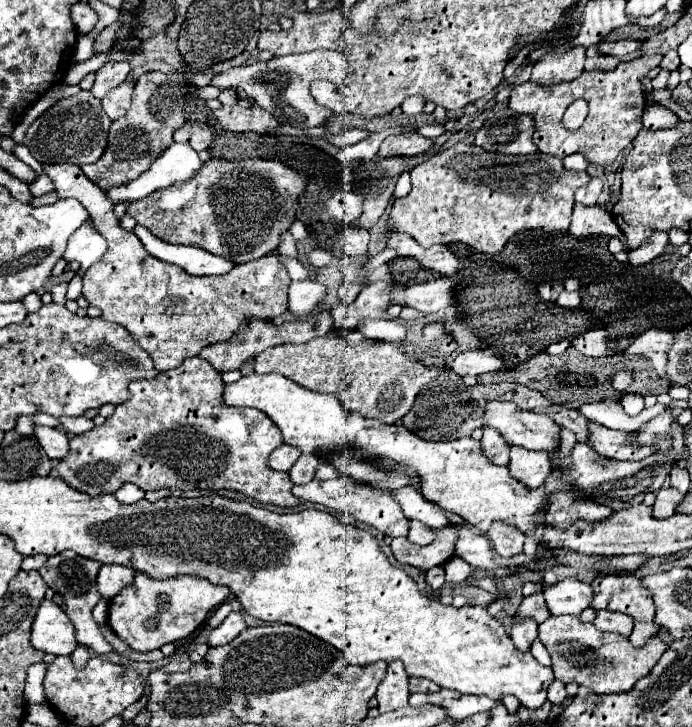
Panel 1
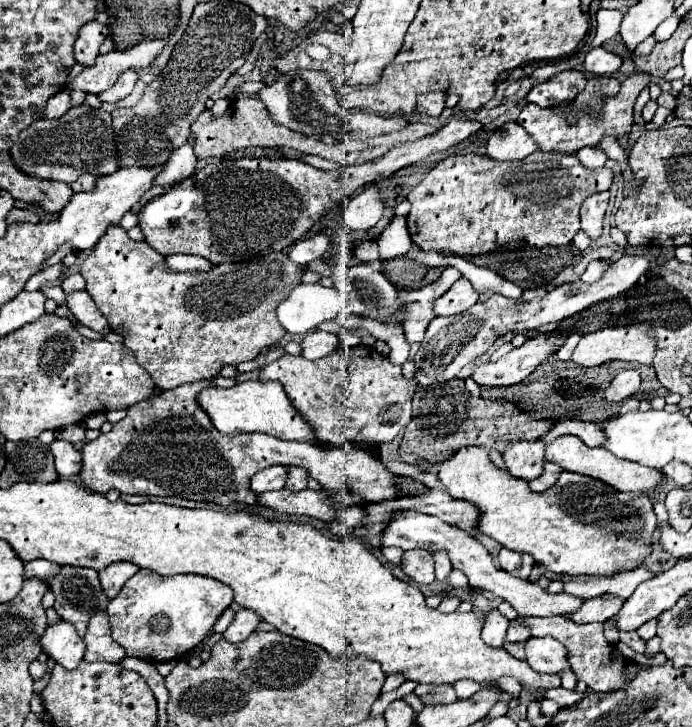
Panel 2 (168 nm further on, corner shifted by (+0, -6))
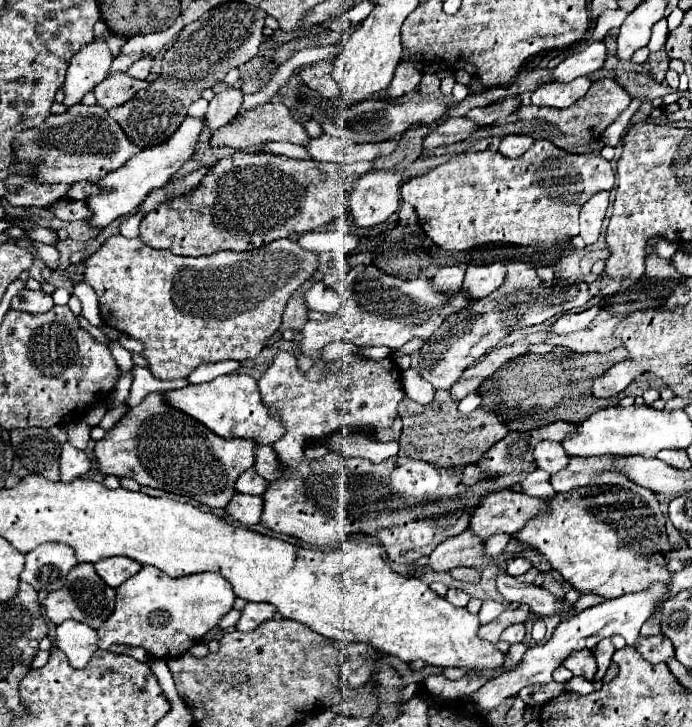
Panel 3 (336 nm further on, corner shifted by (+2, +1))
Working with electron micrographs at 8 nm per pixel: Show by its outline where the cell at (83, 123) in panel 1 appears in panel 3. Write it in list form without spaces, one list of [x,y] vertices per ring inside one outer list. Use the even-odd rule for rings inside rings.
[[[74,105],[62,115],[50,115],[42,127],[22,131],[14,141],[16,161],[34,161],[38,165],[36,177],[10,175],[6,185],[10,189],[20,187],[24,181],[38,183],[76,183],[76,181],[100,181],[110,171],[122,167],[132,155],[140,151],[138,145],[130,143],[122,127],[102,109],[100,105],[86,107]]]

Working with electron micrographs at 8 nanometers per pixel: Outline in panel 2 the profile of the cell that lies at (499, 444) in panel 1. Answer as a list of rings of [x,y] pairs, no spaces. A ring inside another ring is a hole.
[[[532,440],[532,442],[508,442],[502,450],[502,458],[506,464],[506,470],[524,480],[532,480],[542,474],[544,460],[544,442]]]

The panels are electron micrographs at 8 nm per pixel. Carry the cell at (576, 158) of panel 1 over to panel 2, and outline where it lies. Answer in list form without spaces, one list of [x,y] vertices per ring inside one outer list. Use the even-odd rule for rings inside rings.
[[[582,148],[576,156],[584,168],[600,168],[606,162],[606,154],[600,148]]]

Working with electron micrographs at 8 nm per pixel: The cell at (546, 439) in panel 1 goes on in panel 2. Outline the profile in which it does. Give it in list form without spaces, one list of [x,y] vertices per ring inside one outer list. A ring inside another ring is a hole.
[[[560,436],[552,442],[546,444],[544,456],[548,462],[554,462],[558,466],[562,466],[564,470],[576,472],[576,474],[584,474],[584,476],[592,476],[596,480],[606,482],[608,486],[622,490],[622,492],[648,492],[648,490],[656,490],[662,484],[662,474],[658,470],[652,470],[648,466],[640,466],[636,462],[628,462],[628,460],[620,460],[616,458],[612,452],[604,450],[604,448],[588,448],[584,442],[580,442],[580,438],[576,436]]]

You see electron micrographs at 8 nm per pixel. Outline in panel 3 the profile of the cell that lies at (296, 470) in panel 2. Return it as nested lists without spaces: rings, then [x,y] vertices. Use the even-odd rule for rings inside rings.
[[[258,445],[254,449],[256,453],[256,461],[254,461],[254,469],[260,477],[264,477],[266,481],[272,481],[272,479],[278,479],[282,473],[280,473],[280,467],[278,467],[278,457],[276,457],[276,451],[270,447],[270,445]]]

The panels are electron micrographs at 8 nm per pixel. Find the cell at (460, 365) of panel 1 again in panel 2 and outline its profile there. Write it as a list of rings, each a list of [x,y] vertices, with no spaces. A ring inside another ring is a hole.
[[[538,334],[536,338],[526,340],[520,348],[514,348],[504,358],[492,362],[486,360],[476,364],[472,370],[472,380],[484,386],[512,386],[522,382],[528,374],[536,370],[536,366],[548,358],[548,354],[556,352],[566,342],[566,336],[546,336]]]

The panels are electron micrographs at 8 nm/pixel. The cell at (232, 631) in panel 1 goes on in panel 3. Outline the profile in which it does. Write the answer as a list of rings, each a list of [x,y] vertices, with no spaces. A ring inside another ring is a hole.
[[[248,603],[242,611],[242,617],[236,625],[238,631],[254,631],[258,629],[262,623],[270,621],[276,613],[276,607],[270,603]]]

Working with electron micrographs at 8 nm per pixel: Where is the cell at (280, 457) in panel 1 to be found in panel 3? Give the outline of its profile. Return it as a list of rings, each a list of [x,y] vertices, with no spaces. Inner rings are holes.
[[[250,467],[248,471],[244,471],[244,475],[238,477],[236,481],[236,491],[238,493],[248,493],[248,495],[262,495],[262,491],[266,489],[266,481],[256,473],[254,467]]]

